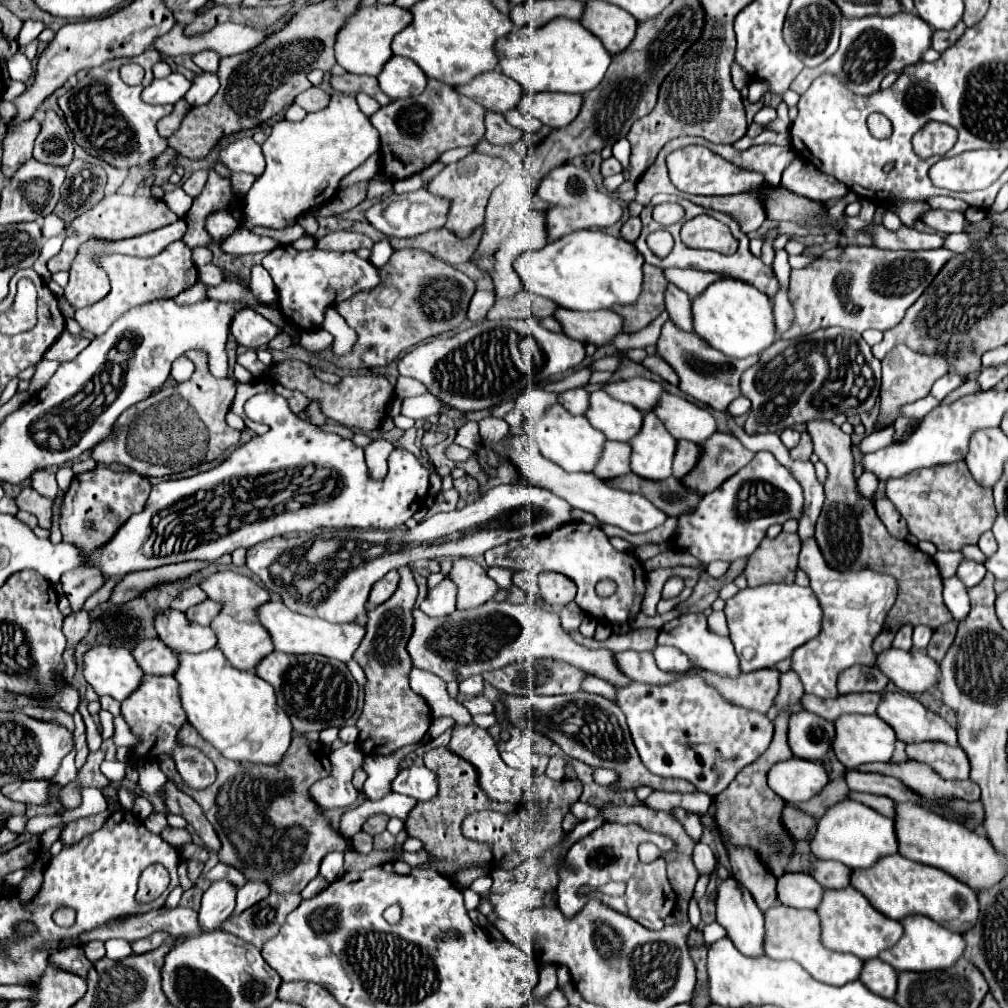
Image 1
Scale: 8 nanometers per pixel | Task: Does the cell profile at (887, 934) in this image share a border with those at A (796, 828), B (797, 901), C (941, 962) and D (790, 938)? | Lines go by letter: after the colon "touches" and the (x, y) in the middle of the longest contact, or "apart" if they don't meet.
A: apart
B: touches (820, 899)
C: touches (896, 942)
D: touches (827, 947)

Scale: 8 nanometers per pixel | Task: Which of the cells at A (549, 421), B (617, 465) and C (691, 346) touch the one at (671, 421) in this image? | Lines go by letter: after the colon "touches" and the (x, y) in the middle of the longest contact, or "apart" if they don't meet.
A: apart
B: apart
C: touches (693, 400)

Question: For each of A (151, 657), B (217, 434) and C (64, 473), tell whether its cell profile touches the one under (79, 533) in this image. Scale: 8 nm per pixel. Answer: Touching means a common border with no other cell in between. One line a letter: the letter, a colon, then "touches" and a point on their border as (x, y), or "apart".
A: apart
B: touches (137, 472)
C: touches (70, 483)

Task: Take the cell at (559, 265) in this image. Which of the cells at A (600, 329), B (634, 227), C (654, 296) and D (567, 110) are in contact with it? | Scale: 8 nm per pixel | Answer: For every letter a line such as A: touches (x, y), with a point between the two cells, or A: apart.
A: touches (584, 310)
B: touches (626, 239)
C: touches (637, 295)
D: apart

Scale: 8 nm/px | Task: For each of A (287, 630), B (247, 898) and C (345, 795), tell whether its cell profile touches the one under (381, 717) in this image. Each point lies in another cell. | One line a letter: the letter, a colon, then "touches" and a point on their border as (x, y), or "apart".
A: touches (361, 641)
B: apart
C: touches (361, 749)

